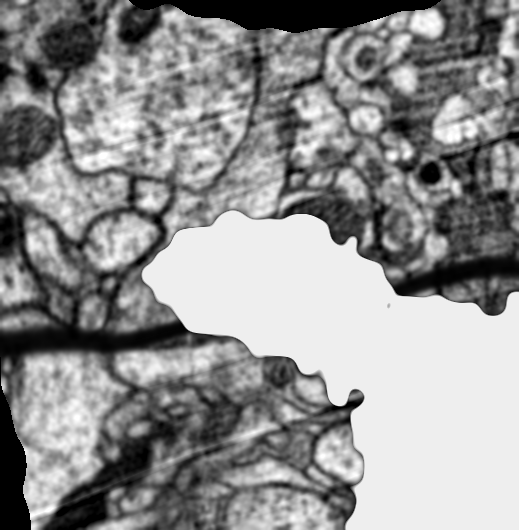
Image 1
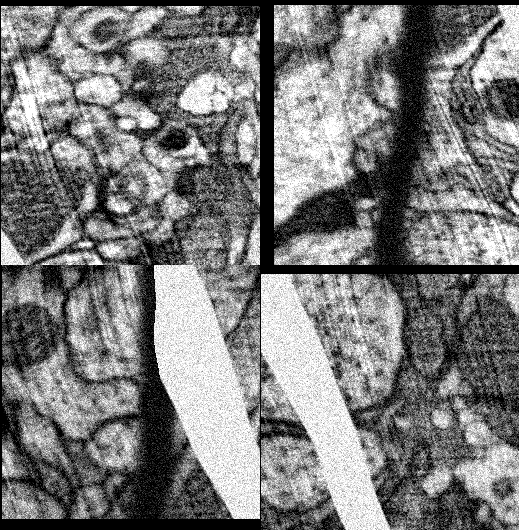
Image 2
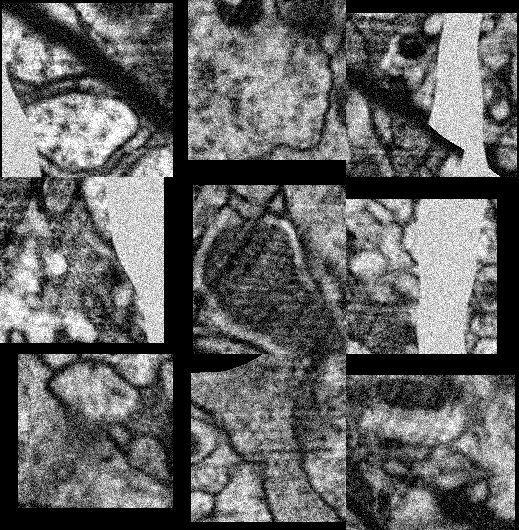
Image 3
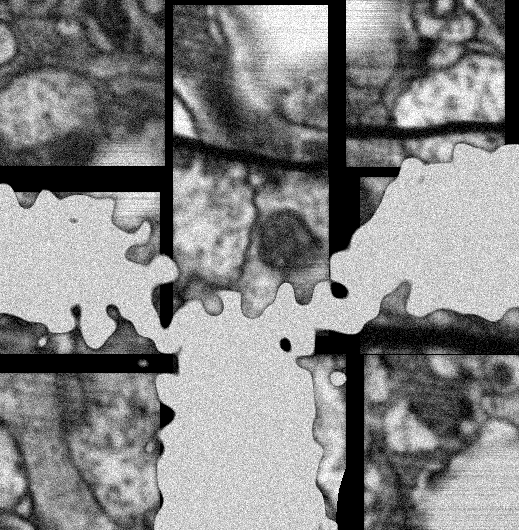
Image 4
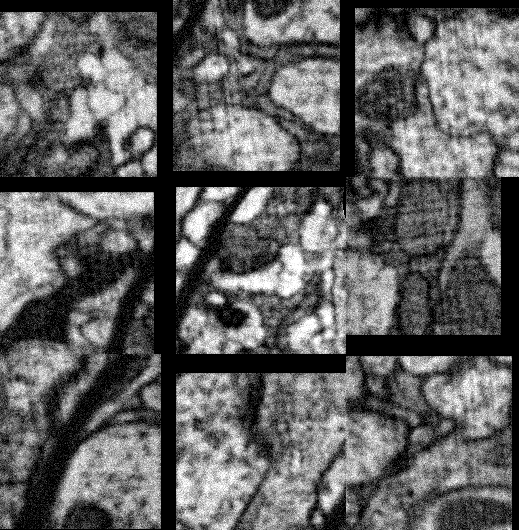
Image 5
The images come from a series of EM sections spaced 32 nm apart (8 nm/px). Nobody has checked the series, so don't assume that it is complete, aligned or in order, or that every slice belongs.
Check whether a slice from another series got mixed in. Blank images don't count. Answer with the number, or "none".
none

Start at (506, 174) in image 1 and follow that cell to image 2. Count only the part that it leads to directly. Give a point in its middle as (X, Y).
(245, 156)

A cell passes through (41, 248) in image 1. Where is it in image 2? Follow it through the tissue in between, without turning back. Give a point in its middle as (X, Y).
(39, 437)

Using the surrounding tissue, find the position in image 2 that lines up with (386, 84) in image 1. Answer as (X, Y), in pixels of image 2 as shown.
(128, 55)

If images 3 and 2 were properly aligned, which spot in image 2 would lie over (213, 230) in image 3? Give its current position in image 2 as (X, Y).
(82, 158)

